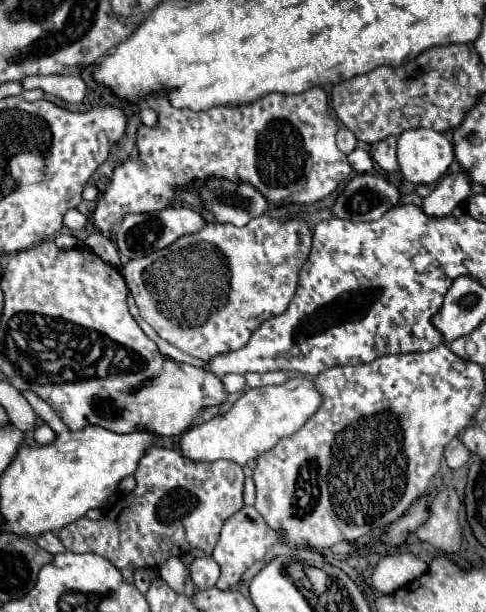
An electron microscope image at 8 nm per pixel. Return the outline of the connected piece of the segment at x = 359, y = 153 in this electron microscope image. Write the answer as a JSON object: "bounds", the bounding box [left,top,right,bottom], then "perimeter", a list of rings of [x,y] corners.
{"bounds":[347,149,373,173],"perimeter":[[[353,149],[347,157],[349,157],[351,167],[353,167],[357,173],[369,173],[371,167],[373,167],[373,161],[371,161],[369,153],[363,151],[363,149]]]}

